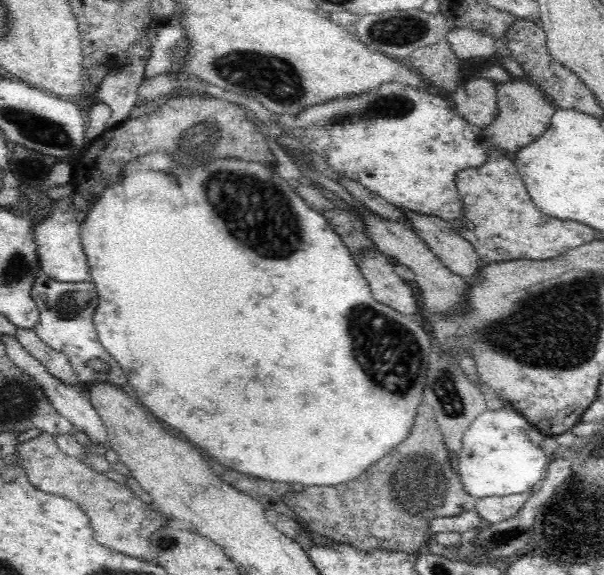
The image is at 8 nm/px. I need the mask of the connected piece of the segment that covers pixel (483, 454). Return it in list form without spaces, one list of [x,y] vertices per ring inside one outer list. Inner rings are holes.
[[[504,408],[499,411],[486,410],[471,423],[456,460],[463,488],[471,497],[483,499],[493,495],[527,493],[539,487],[548,467],[547,455],[525,434],[532,426],[523,415]]]

